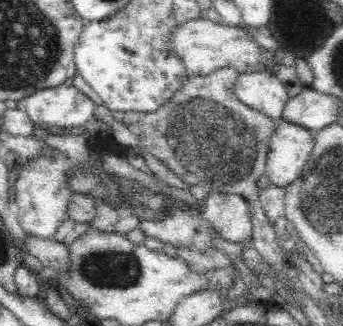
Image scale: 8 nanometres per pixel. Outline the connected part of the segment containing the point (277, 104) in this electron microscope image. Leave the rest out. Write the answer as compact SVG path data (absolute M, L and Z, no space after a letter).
M268 69L240 73L234 82L233 92L238 101L278 121L289 98L280 80Z

